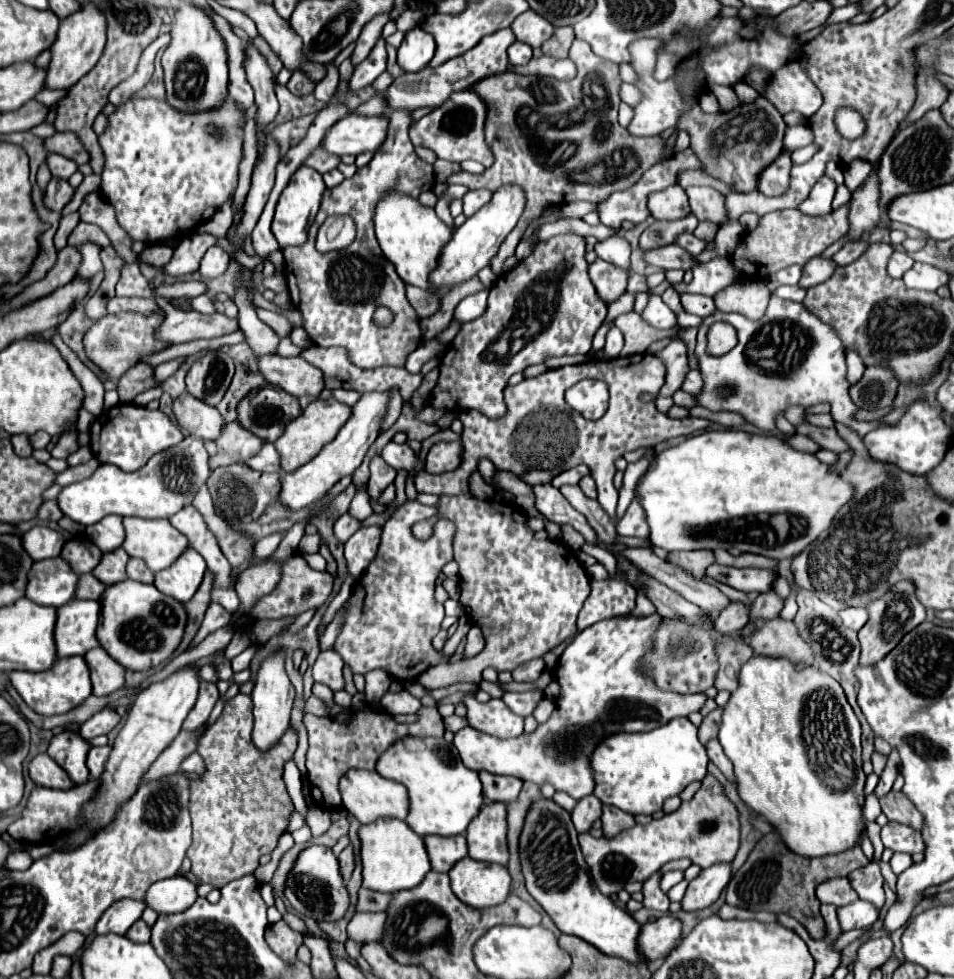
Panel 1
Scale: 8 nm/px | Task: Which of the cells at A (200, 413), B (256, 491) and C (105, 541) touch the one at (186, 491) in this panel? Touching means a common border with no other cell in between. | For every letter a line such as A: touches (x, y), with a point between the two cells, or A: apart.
A: touches (194, 436)
B: touches (208, 476)
C: touches (104, 517)

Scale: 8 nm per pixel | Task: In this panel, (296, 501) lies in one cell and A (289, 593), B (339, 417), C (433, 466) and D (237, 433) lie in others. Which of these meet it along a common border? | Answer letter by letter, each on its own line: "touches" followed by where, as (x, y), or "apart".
A: apart
B: touches (322, 446)
C: apart
D: apart

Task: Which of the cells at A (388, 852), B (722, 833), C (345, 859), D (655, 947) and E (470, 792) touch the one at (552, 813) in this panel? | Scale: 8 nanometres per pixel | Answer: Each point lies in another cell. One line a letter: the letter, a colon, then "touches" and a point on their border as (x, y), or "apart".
A: apart
B: touches (588, 869)
C: apart
D: touches (637, 946)
E: apart

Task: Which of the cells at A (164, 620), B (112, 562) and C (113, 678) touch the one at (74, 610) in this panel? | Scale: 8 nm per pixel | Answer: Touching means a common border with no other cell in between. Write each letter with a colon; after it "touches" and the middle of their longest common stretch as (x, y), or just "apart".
A: touches (98, 624)
B: apart
C: touches (91, 649)

